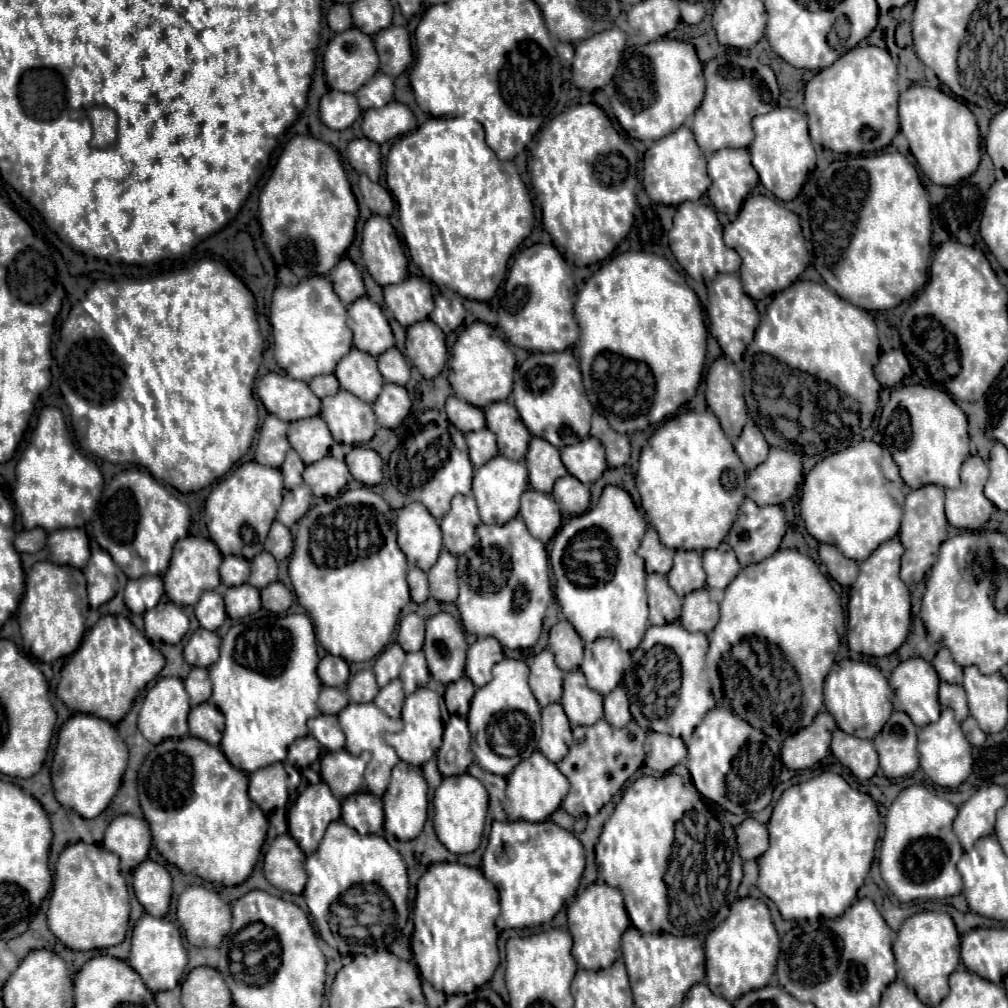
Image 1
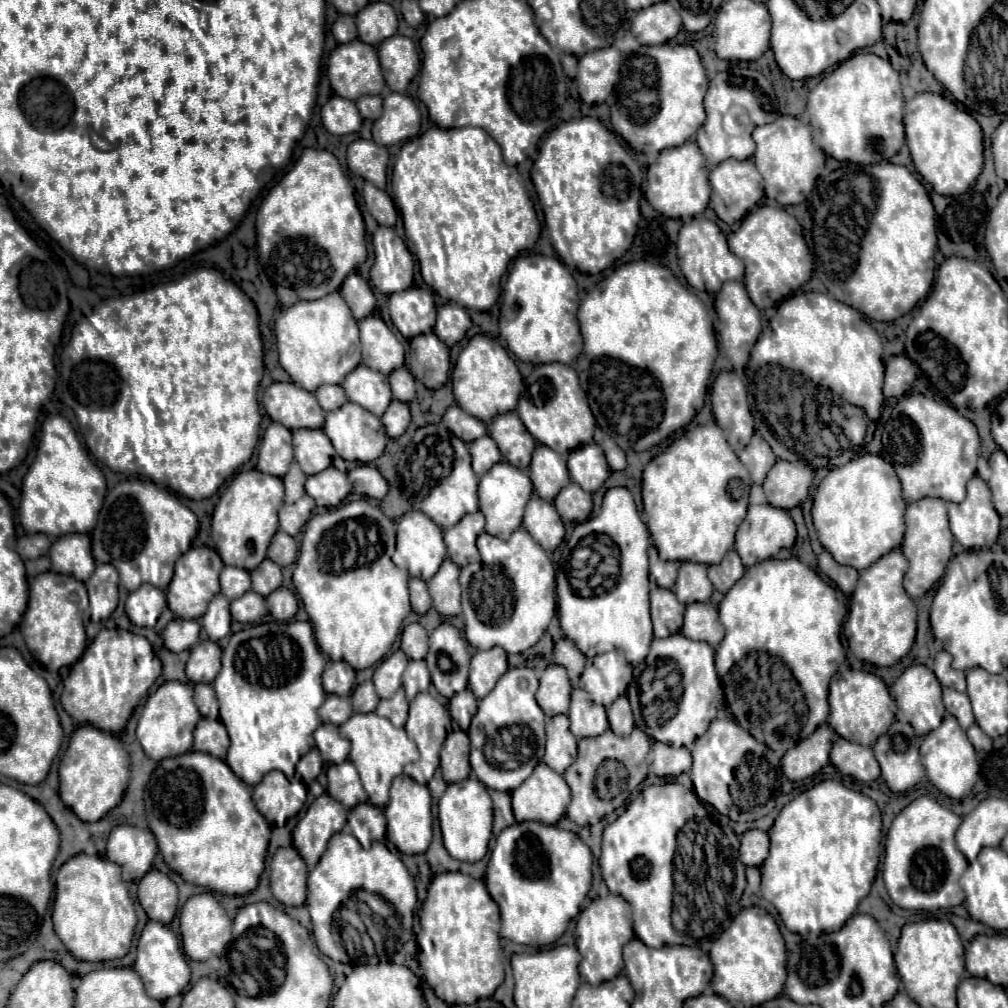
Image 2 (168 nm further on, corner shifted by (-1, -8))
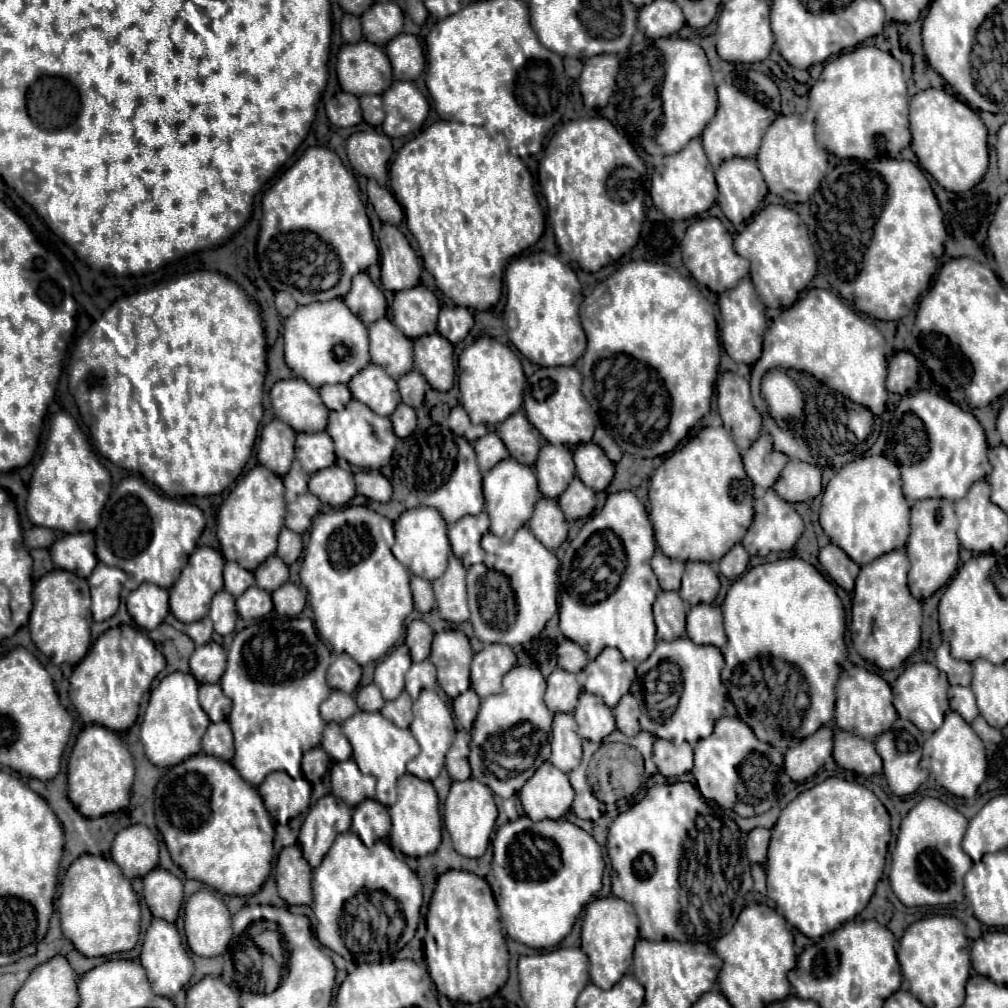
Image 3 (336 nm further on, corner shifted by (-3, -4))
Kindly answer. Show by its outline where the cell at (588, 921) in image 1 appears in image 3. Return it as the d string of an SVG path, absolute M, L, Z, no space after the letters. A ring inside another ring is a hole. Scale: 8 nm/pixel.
M603 897L587 905L581 927L581 949L589 957L589 975L597 987L611 989L627 973L637 939L637 915L627 901L619 897Z

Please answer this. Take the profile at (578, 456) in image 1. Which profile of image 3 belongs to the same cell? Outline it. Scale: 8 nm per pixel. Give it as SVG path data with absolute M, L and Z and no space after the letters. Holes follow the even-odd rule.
M585 443L577 447L573 451L573 459L577 465L577 477L593 491L603 491L613 481L615 465L607 459L599 445Z

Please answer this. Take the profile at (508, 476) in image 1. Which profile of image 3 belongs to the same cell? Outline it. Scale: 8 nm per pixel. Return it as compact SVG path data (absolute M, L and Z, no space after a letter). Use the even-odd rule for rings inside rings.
M503 459L503 463L497 463L487 475L483 477L483 495L485 495L485 509L491 519L491 533L511 541L515 531L531 519L531 511L535 509L537 499L541 497L537 487L537 477L531 467L521 465L515 459Z

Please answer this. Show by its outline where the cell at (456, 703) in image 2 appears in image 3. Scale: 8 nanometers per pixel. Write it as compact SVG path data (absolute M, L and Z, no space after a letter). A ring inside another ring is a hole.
M467 689L463 695L455 697L455 701L453 701L453 713L455 713L457 723L465 731L471 731L473 721L477 717L477 711L479 711L479 697L475 695L473 689Z

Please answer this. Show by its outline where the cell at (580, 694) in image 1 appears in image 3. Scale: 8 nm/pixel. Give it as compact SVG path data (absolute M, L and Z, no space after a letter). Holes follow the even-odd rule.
M587 691L581 693L579 705L575 709L575 721L579 725L579 735L583 739L601 743L611 731L615 731L613 711L603 703L601 697L591 695Z

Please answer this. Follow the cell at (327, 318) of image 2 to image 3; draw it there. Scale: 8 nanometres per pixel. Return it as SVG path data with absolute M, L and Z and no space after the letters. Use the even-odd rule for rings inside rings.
M343 299L297 307L297 311L283 321L283 339L285 363L315 389L325 383L349 383L353 375L371 363L367 327L351 315Z

